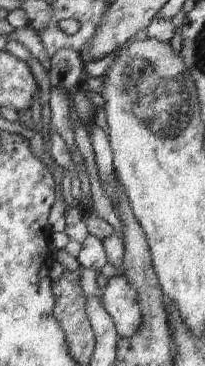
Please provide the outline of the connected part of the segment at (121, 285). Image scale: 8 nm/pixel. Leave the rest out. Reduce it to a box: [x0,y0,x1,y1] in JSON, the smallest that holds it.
[102,276,142,338]

